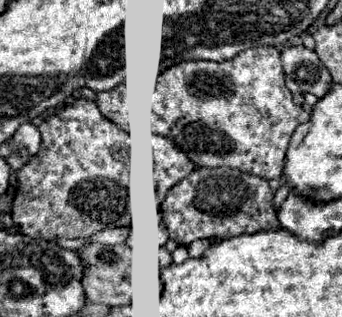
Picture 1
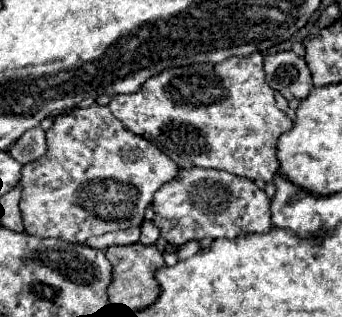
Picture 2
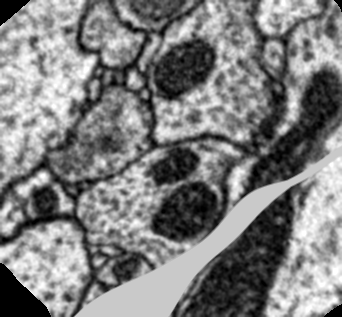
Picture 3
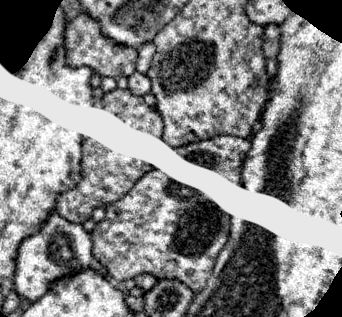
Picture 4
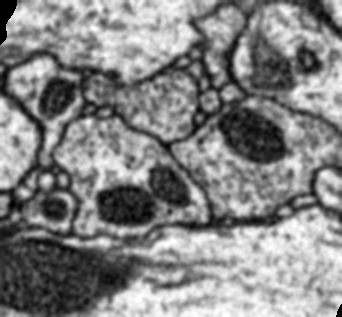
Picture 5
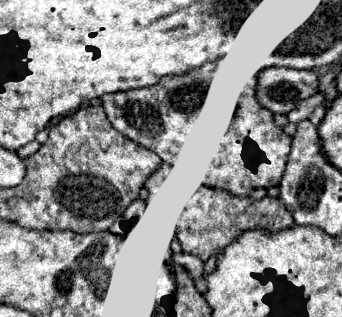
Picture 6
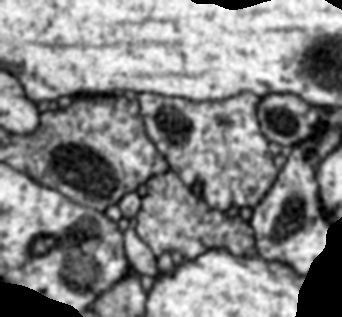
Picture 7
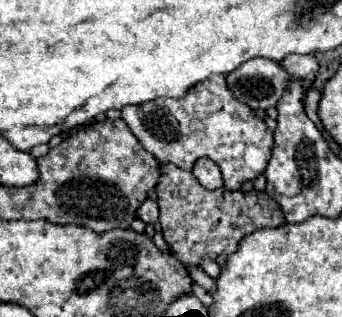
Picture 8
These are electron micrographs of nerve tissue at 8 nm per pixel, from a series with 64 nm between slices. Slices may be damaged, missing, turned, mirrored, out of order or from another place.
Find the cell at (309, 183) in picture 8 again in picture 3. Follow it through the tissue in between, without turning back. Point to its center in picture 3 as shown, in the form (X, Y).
(40, 194)

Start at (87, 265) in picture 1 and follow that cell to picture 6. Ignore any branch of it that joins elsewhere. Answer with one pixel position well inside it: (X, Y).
(189, 311)

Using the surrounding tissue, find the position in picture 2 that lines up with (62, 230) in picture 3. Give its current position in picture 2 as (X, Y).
(302, 159)

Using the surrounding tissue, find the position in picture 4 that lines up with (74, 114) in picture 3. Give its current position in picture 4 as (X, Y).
(71, 152)

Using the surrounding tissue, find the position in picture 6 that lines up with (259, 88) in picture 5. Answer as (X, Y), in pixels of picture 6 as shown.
(93, 243)

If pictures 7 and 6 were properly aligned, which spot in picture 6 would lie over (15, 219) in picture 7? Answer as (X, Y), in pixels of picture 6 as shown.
(42, 267)

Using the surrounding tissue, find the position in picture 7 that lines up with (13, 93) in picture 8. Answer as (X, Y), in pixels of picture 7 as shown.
(45, 42)

